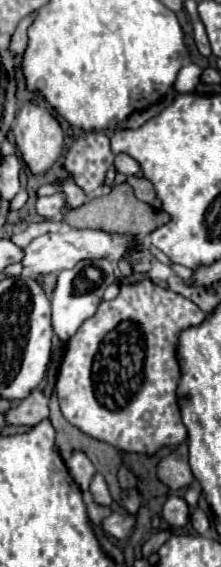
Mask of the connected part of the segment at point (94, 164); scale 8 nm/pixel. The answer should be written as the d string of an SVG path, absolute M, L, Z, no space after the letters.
M86 131L68 147L64 169L86 195L92 195L104 185L106 171L114 167L114 157L116 155L110 149L110 139L106 133Z

